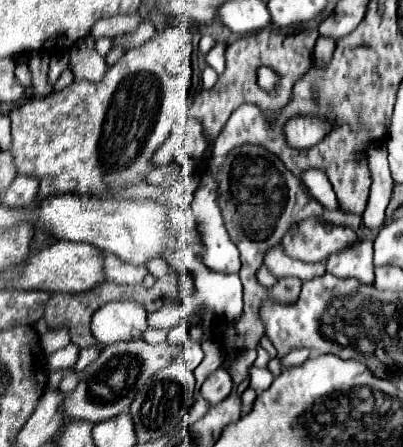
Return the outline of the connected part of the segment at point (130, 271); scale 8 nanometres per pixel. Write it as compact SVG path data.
M105 257L105 281L117 285L137 285L147 275L145 267L135 267L131 263L123 263L119 257Z

